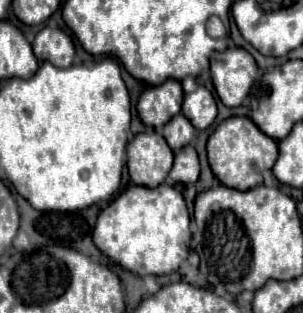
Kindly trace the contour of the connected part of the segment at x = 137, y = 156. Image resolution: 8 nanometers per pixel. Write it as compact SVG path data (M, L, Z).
M139 133L127 147L127 169L131 181L145 187L161 185L173 165L173 149L159 133Z

